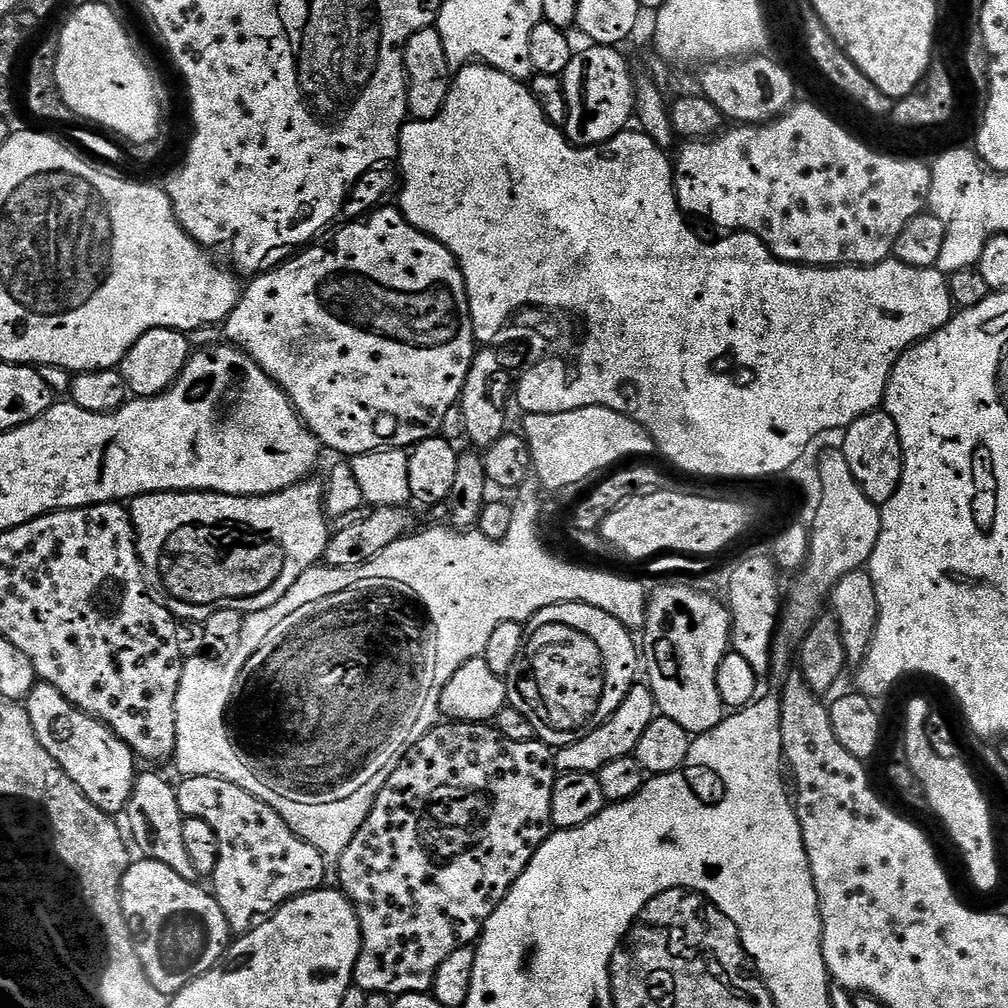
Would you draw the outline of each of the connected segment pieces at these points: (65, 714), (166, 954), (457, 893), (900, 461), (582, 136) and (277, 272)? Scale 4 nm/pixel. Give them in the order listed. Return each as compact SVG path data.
M38 682L34 690L30 690L26 707L30 714L30 722L34 726L34 734L38 734L38 742L50 753L50 758L66 770L66 778L98 806L98 810L109 814L123 813L127 809L138 775L138 757L135 752L110 730L101 720L95 720L90 714L78 710L54 686Z
M147 858L137 861L137 864L136 861L129 863L120 883L122 910L136 942L138 958L142 962L142 968L146 970L146 978L154 982L154 990L171 998L225 959L230 943L226 914L222 914L222 906L218 906L211 891L207 887L199 888L201 885L197 881L182 878L182 874L174 874L174 870L170 870L170 866L162 866L162 862Z
M440 722L436 727L431 728L426 735L419 737L415 746L407 752L402 758L402 762L394 770L394 774L390 774L390 778L386 778L386 782L382 786L382 790L374 798L374 806L370 810L370 818L366 818L366 822L362 822L362 830L358 830L358 834L354 834L354 842L350 842L350 846L346 846L346 850L341 854L338 863L335 865L336 872L340 875L339 891L343 892L349 900L352 901L354 910L358 914L358 922L360 923L360 953L358 954L358 962L356 969L352 975L352 982L355 987L360 988L363 992L374 993L380 992L391 998L397 998L402 995L414 995L416 993L431 993L432 983L434 982L434 974L438 974L438 966L442 966L442 962L446 962L446 958L450 958L450 954L454 954L454 950L461 946L471 945L473 942L481 939L485 924L489 923L494 914L494 910L500 907L500 903L508 898L508 892L512 888L512 883L526 870L526 866L534 858L534 854L542 847L549 836L552 835L554 829L552 827L552 815L550 814L550 798L554 794L554 782L557 778L556 762L554 752L547 744L543 744L541 740L527 740L526 742L514 742L514 738L506 738L491 723L483 724L462 724L459 722Z
M883 410L868 412L853 424L843 429L842 447L846 454L846 462L850 462L850 474L862 486L862 494L873 500L877 506L896 496L898 482L904 469L904 451L898 434L898 426L894 426L894 418L890 418Z
M587 46L573 55L570 66L566 66L563 74L564 93L568 107L568 120L563 124L563 131L569 140L577 146L604 144L615 138L618 133L629 127L628 119L632 120L636 111L636 88L632 72L624 61L624 56L612 46Z
M377 207L363 218L345 223L345 228L337 227L335 229L337 232L329 238L328 244L313 243L296 254L301 256L286 261L281 268L269 267L251 277L241 291L239 302L222 325L223 339L241 348L250 358L254 358L254 362L290 398L304 425L316 435L321 445L327 451L329 448L332 452L341 452L340 456L344 458L367 452L379 452L381 448L408 450L423 440L439 437L446 414L452 406L460 403L466 374L478 351L478 341L472 329L470 306L460 263L450 254L450 250L446 250L446 246L442 246L426 233L419 232L414 226L410 226L410 222L399 207L386 207Z

